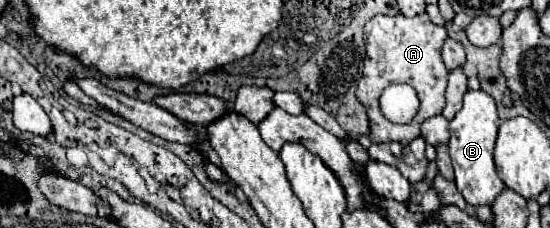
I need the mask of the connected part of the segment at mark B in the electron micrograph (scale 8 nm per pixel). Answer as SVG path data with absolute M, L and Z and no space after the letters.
M468 90L462 110L450 120L450 156L456 172L456 186L472 206L492 204L505 188L494 166L494 144L498 136L498 110L494 98L484 90Z

